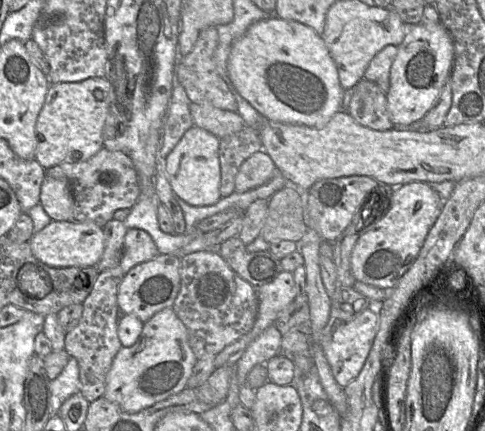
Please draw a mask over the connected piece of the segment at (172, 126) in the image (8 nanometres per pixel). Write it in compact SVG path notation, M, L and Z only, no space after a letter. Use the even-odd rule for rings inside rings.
M174 79L172 95L163 120L161 146L159 149L160 157L166 158L184 133L194 126L190 104L191 101L185 89Z

